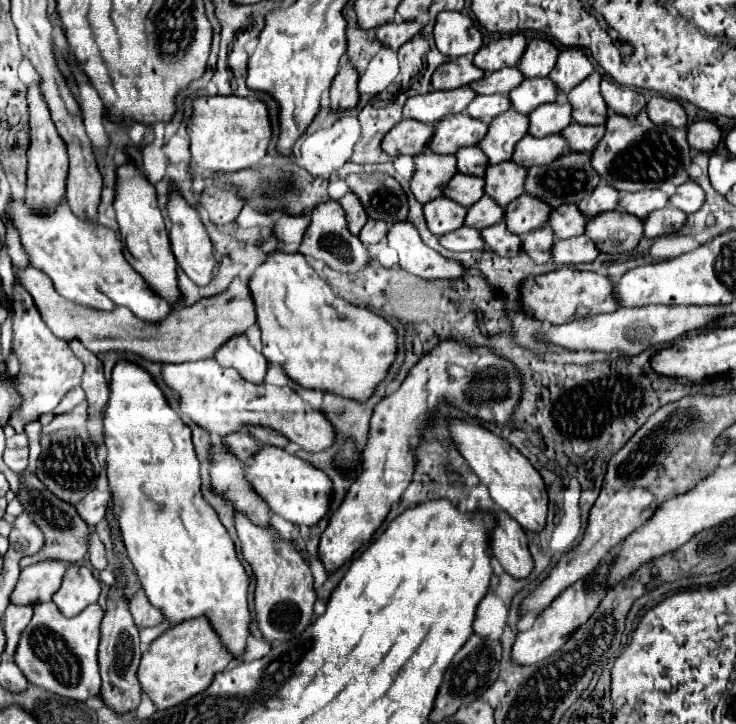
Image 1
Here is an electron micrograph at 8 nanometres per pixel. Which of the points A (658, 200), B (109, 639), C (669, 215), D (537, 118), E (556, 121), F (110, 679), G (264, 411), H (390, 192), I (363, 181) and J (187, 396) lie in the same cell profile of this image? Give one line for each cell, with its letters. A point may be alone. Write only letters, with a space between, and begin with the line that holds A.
A
B F
C
D E
G J
H I

